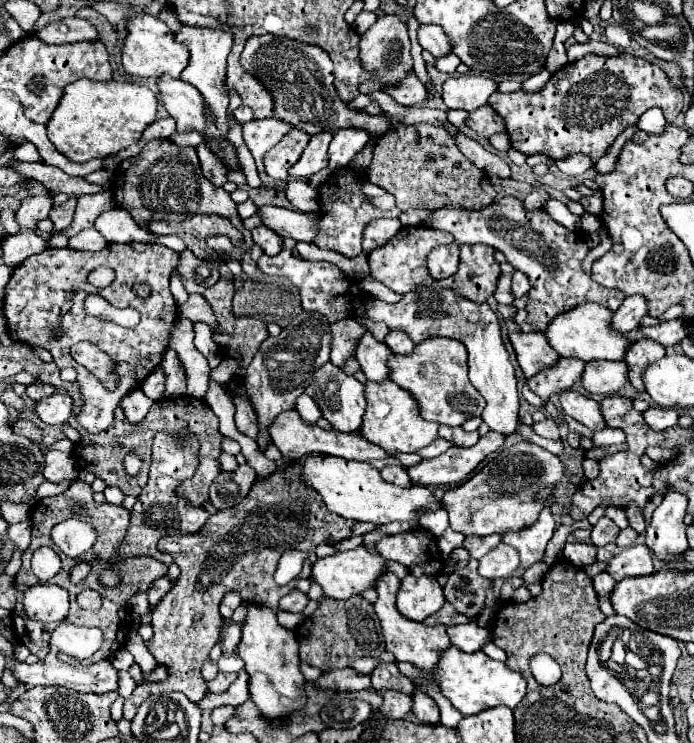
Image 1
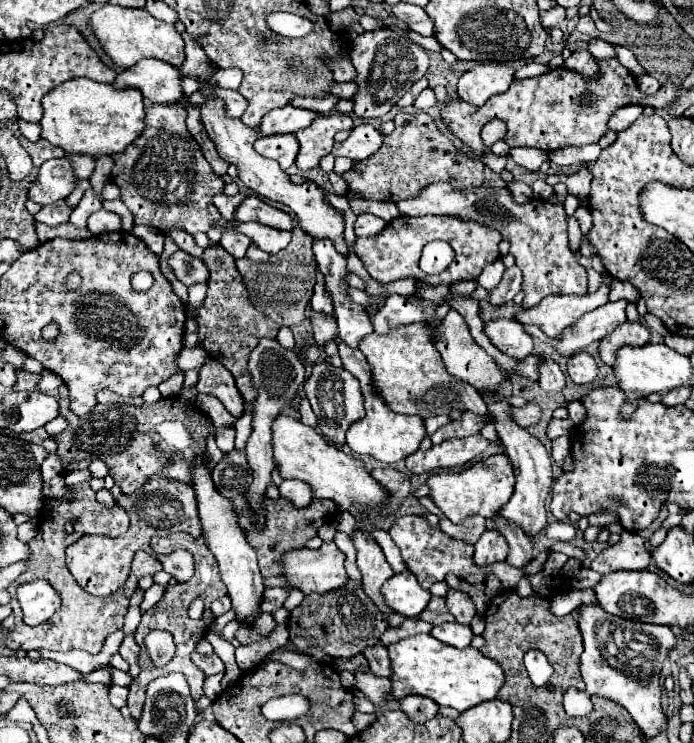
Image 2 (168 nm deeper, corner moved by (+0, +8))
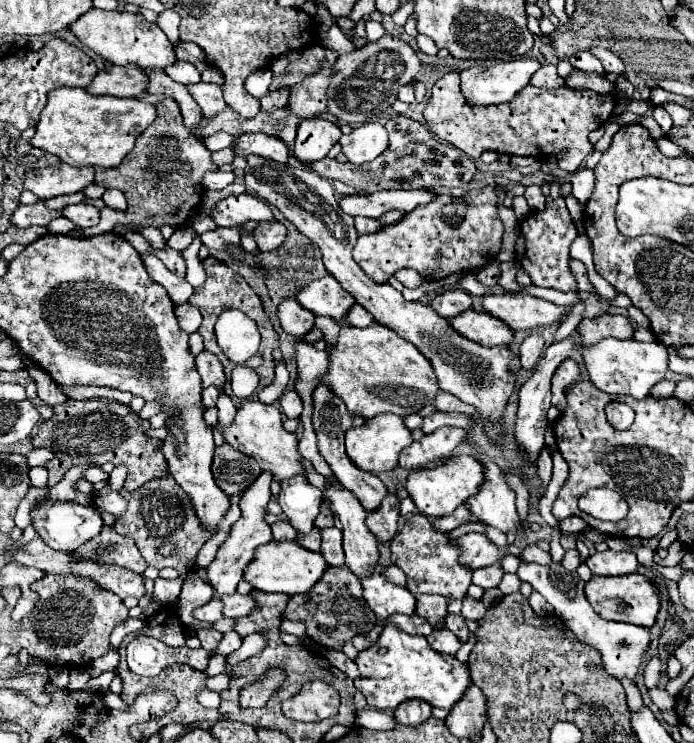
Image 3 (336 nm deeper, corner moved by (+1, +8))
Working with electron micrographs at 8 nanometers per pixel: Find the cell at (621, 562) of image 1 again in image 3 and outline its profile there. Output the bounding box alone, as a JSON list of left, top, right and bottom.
[586,551,638,575]

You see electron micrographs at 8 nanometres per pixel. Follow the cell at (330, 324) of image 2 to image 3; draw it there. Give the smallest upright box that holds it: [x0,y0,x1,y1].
[278,299,314,337]

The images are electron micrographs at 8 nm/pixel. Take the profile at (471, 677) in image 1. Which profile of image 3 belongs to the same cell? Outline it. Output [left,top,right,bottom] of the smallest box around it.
[354,623,472,711]

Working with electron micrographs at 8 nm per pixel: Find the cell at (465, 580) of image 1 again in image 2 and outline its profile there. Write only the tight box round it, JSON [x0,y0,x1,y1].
[445,587,477,625]

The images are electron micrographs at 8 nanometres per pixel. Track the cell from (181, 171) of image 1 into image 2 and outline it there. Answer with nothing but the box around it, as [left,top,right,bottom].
[111,105,223,235]

